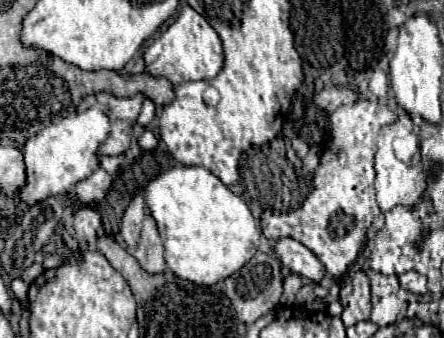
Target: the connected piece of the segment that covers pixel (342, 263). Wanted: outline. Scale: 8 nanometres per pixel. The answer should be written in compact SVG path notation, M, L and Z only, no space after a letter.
M357 100L351 106L341 106L337 108L331 118L331 133L327 142L323 144L323 154L321 154L321 164L313 174L313 190L303 202L299 210L293 214L268 214L268 209L264 210L261 216L261 228L263 234L269 240L279 240L279 238L295 238L303 246L307 246L323 264L327 276L331 278L341 278L347 268L357 260L359 250L363 248L367 240L367 228L373 224L373 220L381 214L377 202L375 202L375 170L373 170L373 158L375 158L375 134L379 132L381 126L395 122L395 112L391 112L385 104L371 102L371 100Z

